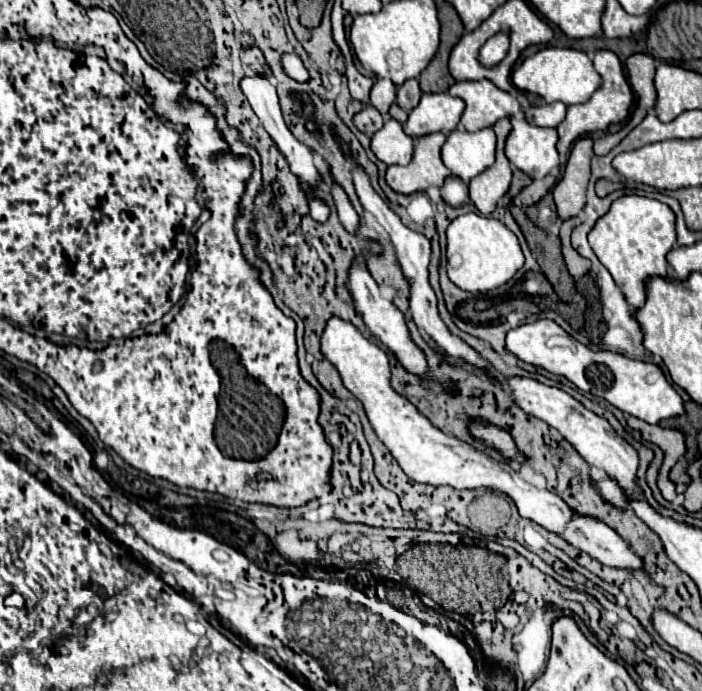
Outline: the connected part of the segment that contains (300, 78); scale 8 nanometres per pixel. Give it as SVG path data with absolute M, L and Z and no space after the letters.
M293 51L293 53L283 53L283 55L281 55L281 63L283 63L285 73L287 73L291 79L295 79L297 83L307 83L307 81L311 79L311 77L309 77L309 71L305 69L301 57L299 57L295 51Z

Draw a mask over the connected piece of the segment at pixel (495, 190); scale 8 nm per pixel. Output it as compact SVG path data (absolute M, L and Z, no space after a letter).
M499 119L493 129L497 135L497 161L469 183L471 201L483 215L495 211L499 199L509 191L511 185L511 167L509 159L505 157L505 139L511 131L511 123L509 119Z

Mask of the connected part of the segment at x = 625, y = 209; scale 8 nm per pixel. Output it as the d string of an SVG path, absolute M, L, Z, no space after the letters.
M627 195L617 199L609 213L597 221L593 231L589 233L589 243L597 255L597 259L607 267L607 271L613 275L617 287L625 295L625 301L629 307L639 309L645 303L647 297L647 285L645 281L649 277L663 277L671 281L667 267L667 251L675 245L675 213L647 197Z

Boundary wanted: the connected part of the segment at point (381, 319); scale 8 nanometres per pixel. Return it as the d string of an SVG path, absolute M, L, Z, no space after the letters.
M355 259L355 261L353 261L351 271L349 271L347 287L349 287L349 291L353 293L355 309L363 315L363 321L365 321L367 329L369 329L375 337L379 337L379 341L395 355L395 359L399 361L399 365L401 365L407 373L413 373L413 375L419 375L421 379L427 379L429 365L427 365L425 353L413 343L413 339L411 339L411 335L409 335L409 329L407 329L407 323L405 323L405 315L393 305L393 301L385 301L385 299L381 297L377 283L375 283L373 277L369 275L367 265L365 265L361 259Z

